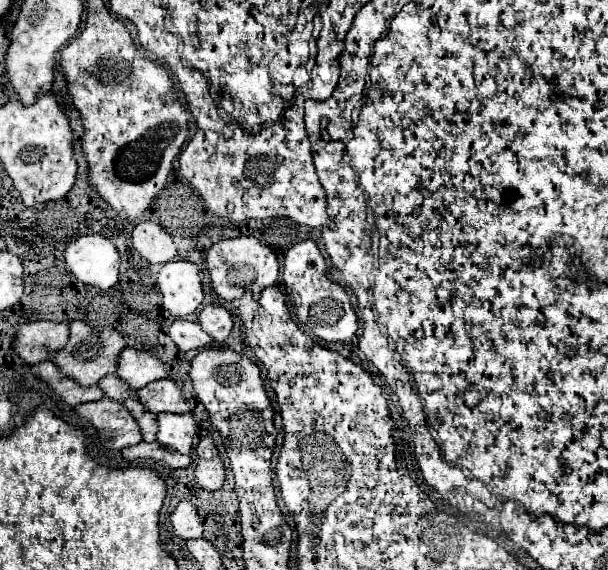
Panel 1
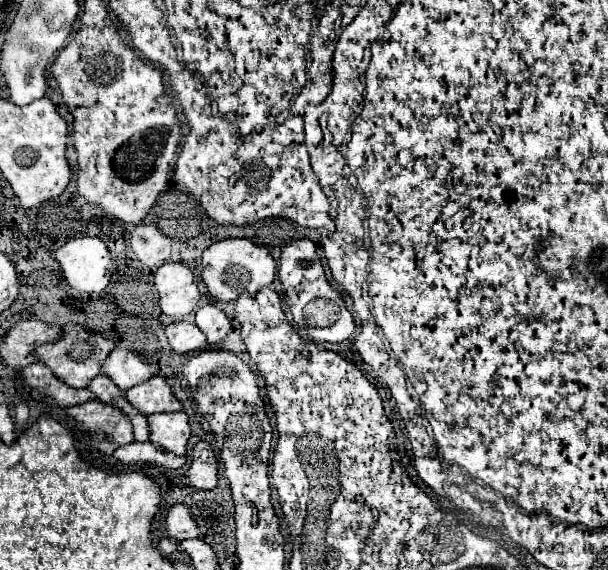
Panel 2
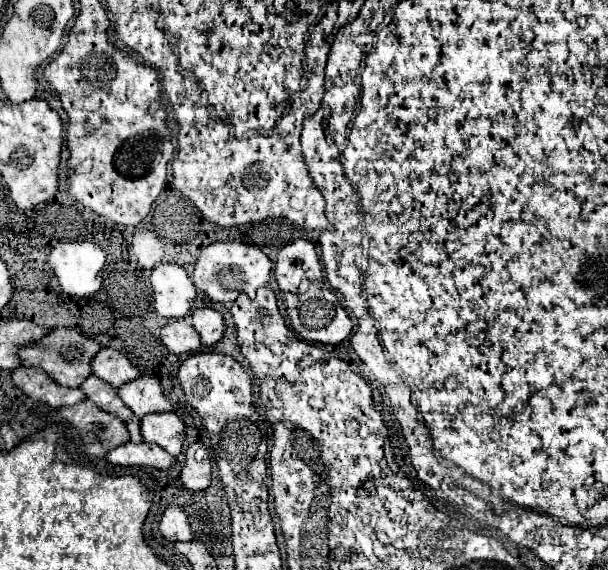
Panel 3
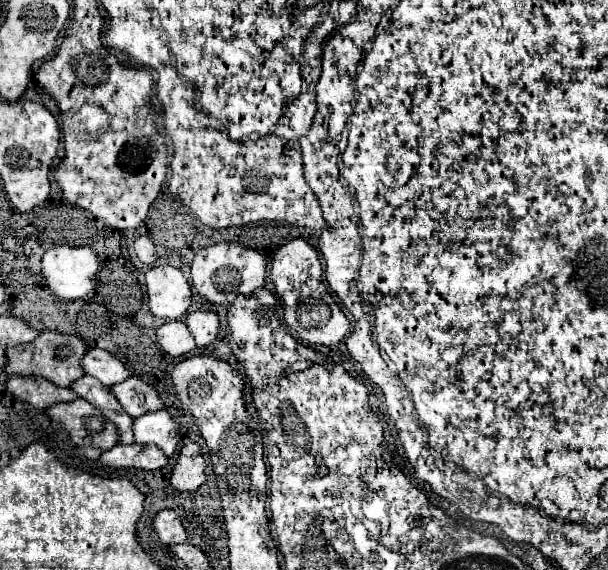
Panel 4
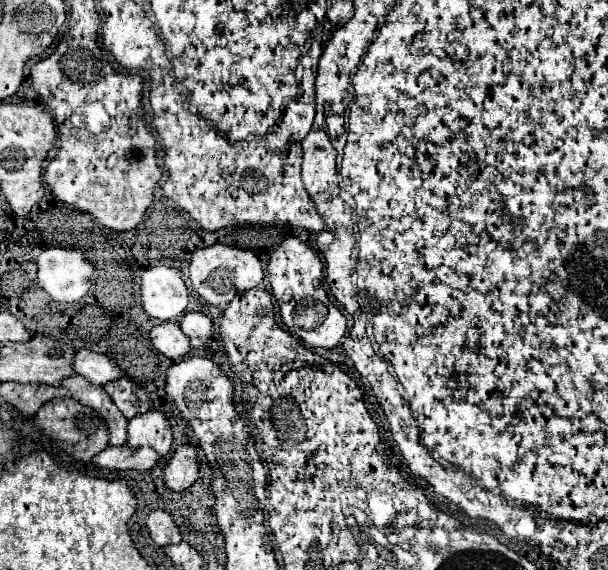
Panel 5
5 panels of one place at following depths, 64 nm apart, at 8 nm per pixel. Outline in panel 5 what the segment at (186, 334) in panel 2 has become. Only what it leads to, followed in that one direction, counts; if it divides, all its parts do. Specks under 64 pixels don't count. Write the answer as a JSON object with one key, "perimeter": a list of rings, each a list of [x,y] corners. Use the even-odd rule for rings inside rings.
{"perimeter":[[[174,320],[164,322],[164,324],[158,324],[152,330],[156,330],[156,342],[152,342],[154,348],[160,354],[168,356],[170,360],[174,360],[174,350],[178,350],[176,358],[182,358],[182,356],[186,356],[190,352],[190,348],[192,348],[190,340],[188,340],[188,336],[184,336],[178,322],[174,322]]]}

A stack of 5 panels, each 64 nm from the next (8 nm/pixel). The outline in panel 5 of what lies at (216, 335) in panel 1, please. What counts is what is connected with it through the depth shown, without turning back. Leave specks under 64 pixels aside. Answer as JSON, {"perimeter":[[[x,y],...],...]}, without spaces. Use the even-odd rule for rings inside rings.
{"perimeter":[[[188,312],[188,314],[184,314],[180,326],[182,326],[182,332],[190,338],[190,344],[194,348],[204,346],[212,338],[212,334],[214,334],[212,318],[202,314],[202,312]]]}

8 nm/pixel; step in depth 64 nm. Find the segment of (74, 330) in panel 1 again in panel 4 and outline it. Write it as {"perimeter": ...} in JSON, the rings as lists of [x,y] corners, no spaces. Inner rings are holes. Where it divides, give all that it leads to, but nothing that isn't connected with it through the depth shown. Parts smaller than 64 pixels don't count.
{"perimeter":[[[46,330],[30,344],[8,348],[8,366],[4,368],[4,372],[8,376],[12,374],[44,376],[56,386],[72,386],[74,380],[84,376],[84,368],[80,368],[80,360],[84,358],[84,352],[88,352],[88,344],[80,340],[78,336],[68,336],[68,334]]]}

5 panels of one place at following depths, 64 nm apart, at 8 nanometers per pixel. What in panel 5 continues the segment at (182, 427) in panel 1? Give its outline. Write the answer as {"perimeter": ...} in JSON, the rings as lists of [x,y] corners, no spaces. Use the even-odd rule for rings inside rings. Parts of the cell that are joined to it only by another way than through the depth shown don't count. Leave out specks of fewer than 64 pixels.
{"perimeter":[[[150,410],[128,420],[128,446],[152,446],[160,456],[166,456],[172,446],[172,426],[164,412]]]}

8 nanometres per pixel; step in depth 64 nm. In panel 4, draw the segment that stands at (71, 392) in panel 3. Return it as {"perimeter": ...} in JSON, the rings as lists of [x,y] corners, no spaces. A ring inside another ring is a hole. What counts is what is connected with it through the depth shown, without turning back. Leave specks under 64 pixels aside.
{"perimeter":[[[10,376],[6,388],[14,394],[16,400],[22,400],[24,404],[30,404],[38,410],[46,410],[52,404],[72,402],[78,398],[70,388],[56,386],[42,376]]]}

